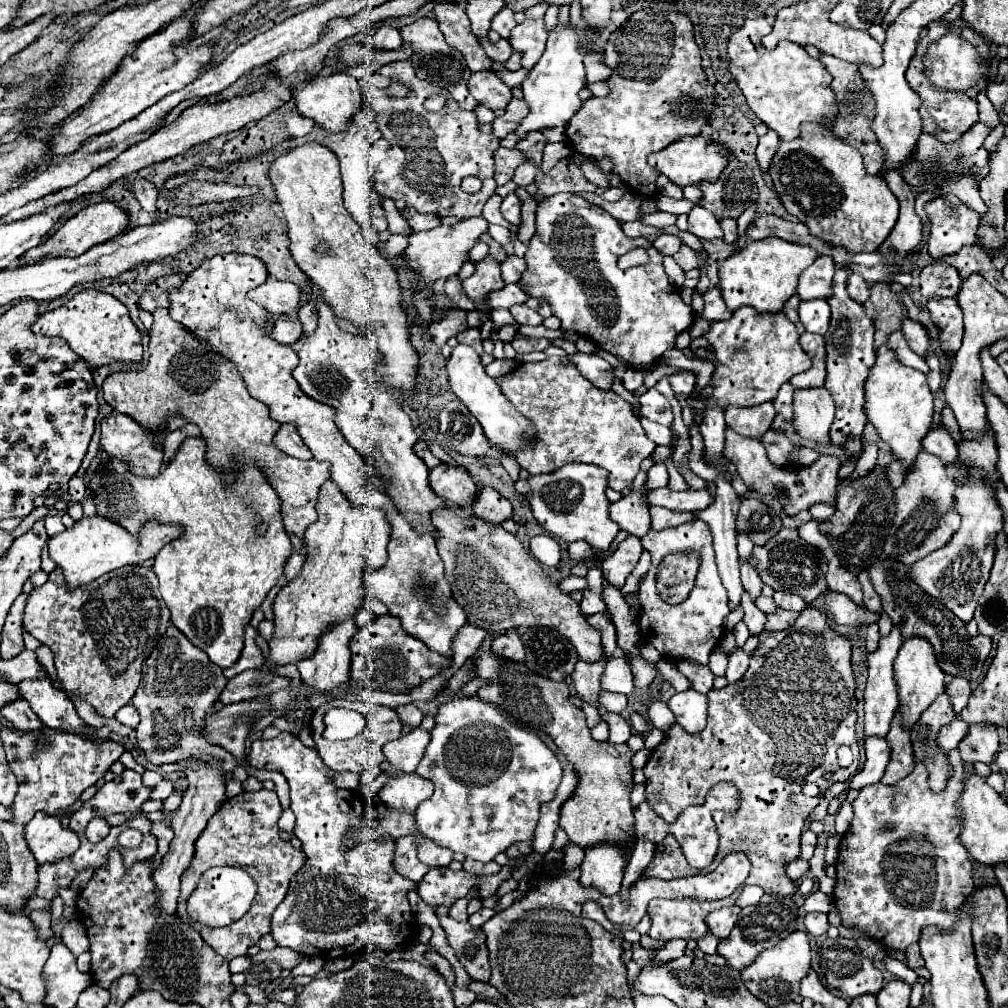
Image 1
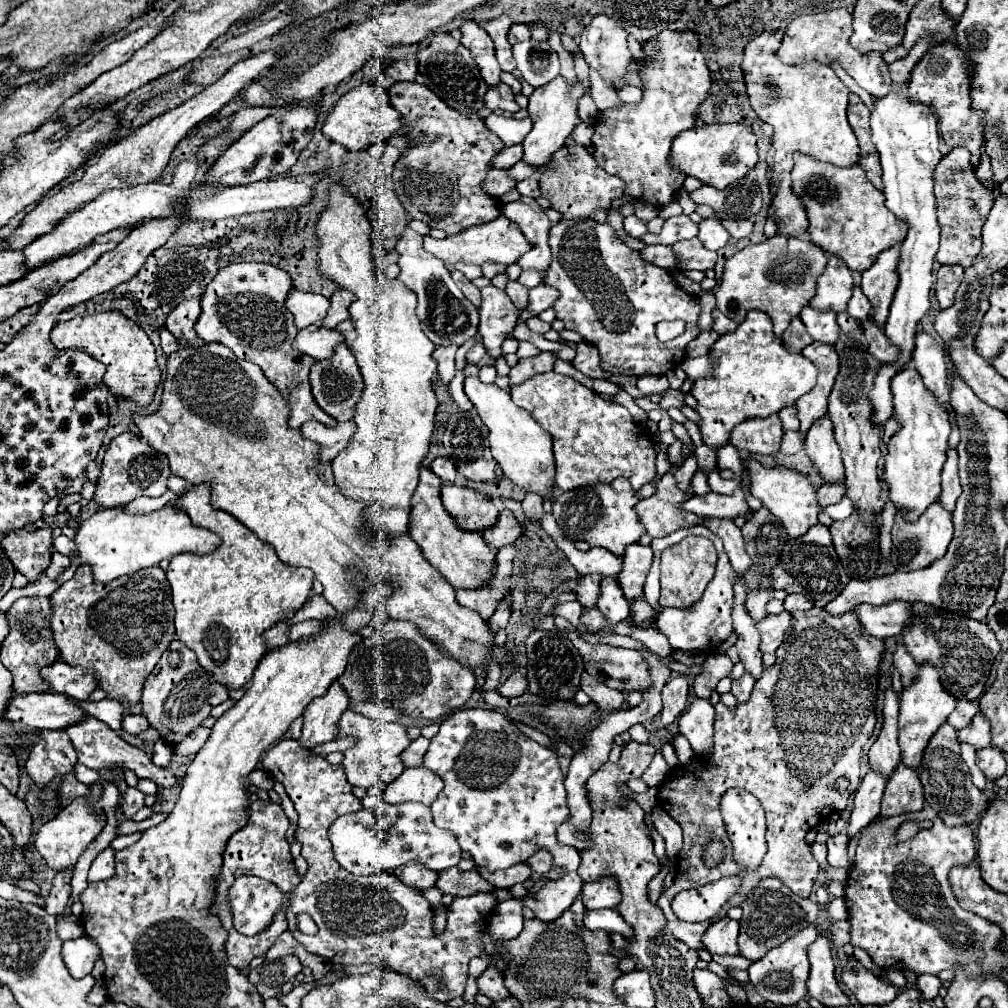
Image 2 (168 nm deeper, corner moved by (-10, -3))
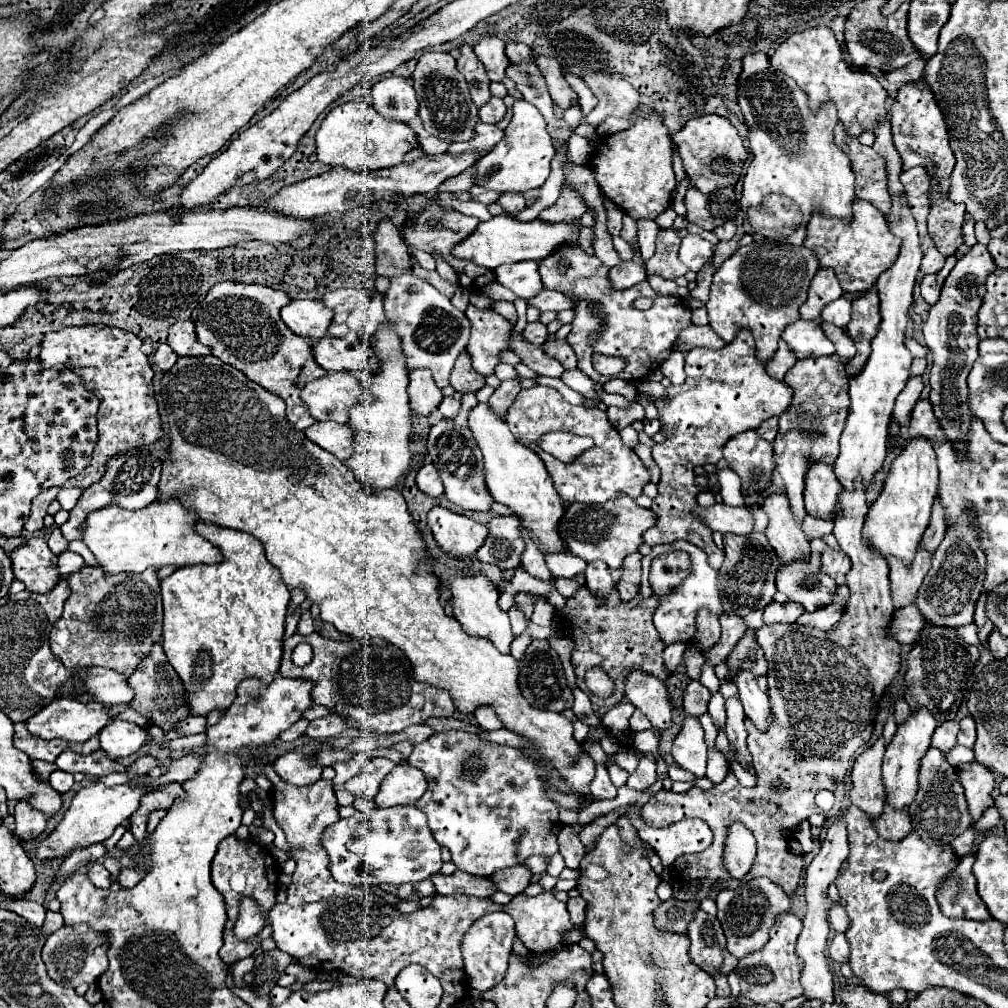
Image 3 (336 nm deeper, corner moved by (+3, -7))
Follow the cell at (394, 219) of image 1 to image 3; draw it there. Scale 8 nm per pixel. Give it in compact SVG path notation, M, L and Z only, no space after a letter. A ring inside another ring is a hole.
M405 272L399 278L391 278L391 288L385 296L385 316L393 330L401 338L401 350L409 370L427 368L433 372L439 388L449 386L449 374L455 366L455 358L465 352L469 342L471 324L463 312L459 312L447 296L435 290L413 272Z

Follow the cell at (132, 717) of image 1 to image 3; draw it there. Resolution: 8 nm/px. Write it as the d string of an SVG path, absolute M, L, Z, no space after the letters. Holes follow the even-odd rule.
M113 720L109 726L101 730L99 740L107 758L119 760L135 754L141 746L151 742L151 734L147 732L147 728L141 728L133 722Z

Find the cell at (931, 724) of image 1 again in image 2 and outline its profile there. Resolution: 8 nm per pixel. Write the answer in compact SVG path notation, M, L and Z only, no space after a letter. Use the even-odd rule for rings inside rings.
M946 722L930 738L918 770L920 770L920 780L924 786L926 802L940 814L940 818L948 826L960 826L960 824L974 822L978 818L978 814L986 810L988 798L984 792L980 792L972 784L970 770L964 764L964 760L960 758L960 744L956 740L956 730L952 730L952 726L948 726Z

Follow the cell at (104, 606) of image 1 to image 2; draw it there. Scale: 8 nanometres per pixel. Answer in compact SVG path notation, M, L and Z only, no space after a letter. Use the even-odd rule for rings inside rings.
M78 566L76 574L64 582L52 596L52 616L50 616L50 630L52 638L70 666L82 670L94 670L98 686L108 694L108 700L116 700L122 704L122 716L130 714L130 708L140 702L140 690L148 674L154 670L156 662L160 660L162 652L170 646L174 638L174 606L170 584L162 568L152 566L148 570L138 570L136 574L120 576L108 584L92 582L90 574L86 574L90 566Z

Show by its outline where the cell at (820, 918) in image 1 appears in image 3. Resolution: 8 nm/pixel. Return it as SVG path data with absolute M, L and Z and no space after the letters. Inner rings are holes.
M837 934L829 946L829 956L839 962L839 964L845 964L849 962L849 942L845 938L845 934Z

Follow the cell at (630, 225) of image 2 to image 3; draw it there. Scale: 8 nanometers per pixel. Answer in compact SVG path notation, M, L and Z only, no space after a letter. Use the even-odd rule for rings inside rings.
M609 198L603 200L603 206L605 206L605 214L607 214L607 230L609 230L609 234L611 236L619 236L623 210L619 206L615 206L615 202L611 202Z

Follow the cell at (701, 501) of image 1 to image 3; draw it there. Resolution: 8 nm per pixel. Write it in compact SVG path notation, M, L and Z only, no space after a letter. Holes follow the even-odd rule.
M715 504L711 508L695 506L695 512L713 532L721 534L735 534L735 536L749 534L755 522L747 508L733 508L727 504Z

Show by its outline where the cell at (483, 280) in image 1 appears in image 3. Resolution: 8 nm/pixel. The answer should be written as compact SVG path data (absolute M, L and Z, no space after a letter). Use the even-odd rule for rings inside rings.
M469 306L465 314L471 320L471 340L467 352L471 354L473 368L481 376L491 376L495 366L501 362L499 354L503 350L511 350L509 342L513 326L493 310Z

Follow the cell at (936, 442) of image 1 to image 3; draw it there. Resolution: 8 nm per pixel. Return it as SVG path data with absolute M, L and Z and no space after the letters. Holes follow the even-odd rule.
M937 498L933 504L933 512L931 512L931 524L923 534L923 546L927 546L929 554L933 554L939 548L943 536L945 536L945 514L943 514L943 506Z

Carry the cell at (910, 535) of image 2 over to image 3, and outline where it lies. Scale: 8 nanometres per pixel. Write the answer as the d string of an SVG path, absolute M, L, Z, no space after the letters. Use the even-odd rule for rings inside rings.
M919 546L915 560L909 566L899 562L897 558L889 558L887 562L891 570L889 582L891 582L891 598L895 610L903 606L911 606L917 598L917 590L923 582L923 576L931 568L931 554L923 546Z

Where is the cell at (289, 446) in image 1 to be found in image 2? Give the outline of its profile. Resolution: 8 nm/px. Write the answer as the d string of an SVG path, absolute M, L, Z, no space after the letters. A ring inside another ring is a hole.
M306 422L300 428L302 438L312 440L320 448L318 458L320 458L320 462L326 462L326 464L332 462L336 458L336 454L346 448L354 430L356 430L354 422L340 422L334 428L328 428L320 422Z

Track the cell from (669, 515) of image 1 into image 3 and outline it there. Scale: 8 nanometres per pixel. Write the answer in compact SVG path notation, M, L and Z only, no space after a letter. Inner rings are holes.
M819 552L811 554L809 562L793 562L781 566L777 574L777 590L789 600L805 606L807 612L815 612L833 602L837 584L821 572Z

